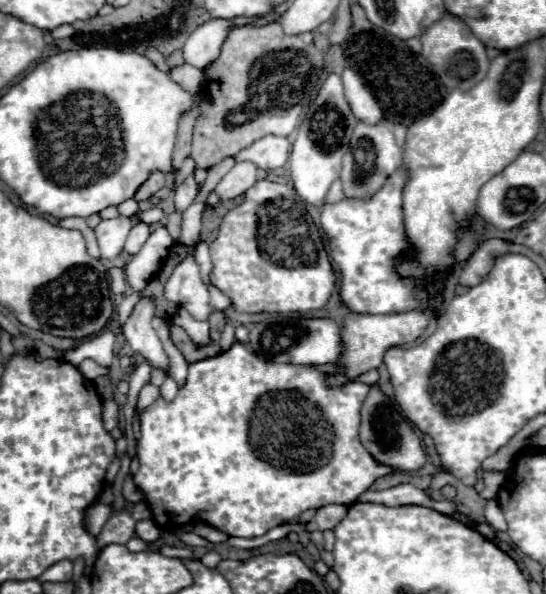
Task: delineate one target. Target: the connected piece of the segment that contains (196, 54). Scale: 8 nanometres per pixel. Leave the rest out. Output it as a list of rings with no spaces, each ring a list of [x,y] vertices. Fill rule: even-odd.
[[[208,20],[204,26],[196,28],[182,48],[186,64],[206,70],[220,56],[220,50],[234,28],[236,26],[230,20]]]

